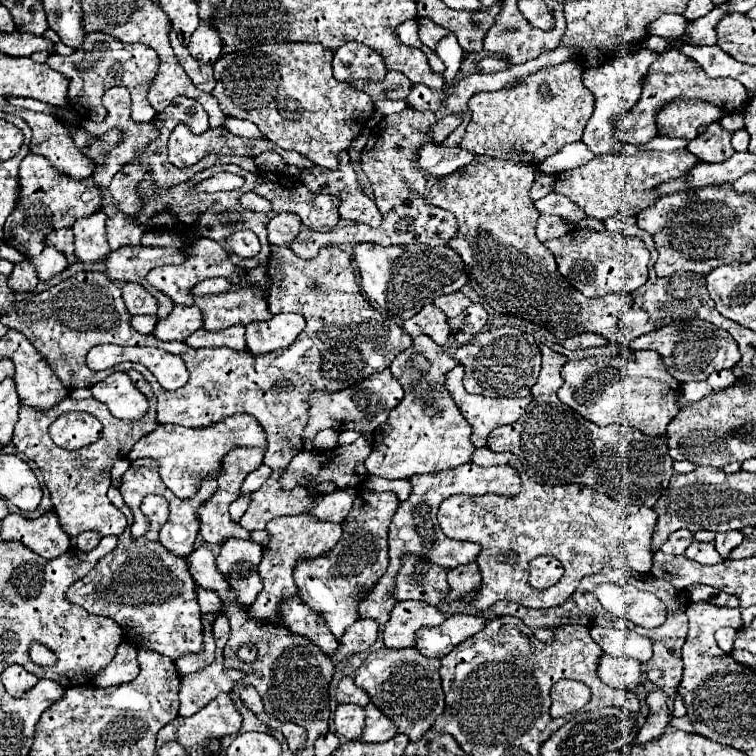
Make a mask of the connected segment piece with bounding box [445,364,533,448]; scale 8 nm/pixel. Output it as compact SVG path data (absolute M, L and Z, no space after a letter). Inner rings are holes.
M457 364L447 376L445 376L445 386L449 390L449 394L453 396L453 400L457 402L461 414L465 416L465 420L471 424L473 433L471 436L471 442L475 444L475 448L481 448L487 444L487 436L491 430L503 426L503 424L511 424L511 422L517 422L521 418L521 414L525 412L527 404L533 400L533 396L525 396L525 398L487 398L487 396L481 396L481 394L469 394L465 388L463 388L463 366Z

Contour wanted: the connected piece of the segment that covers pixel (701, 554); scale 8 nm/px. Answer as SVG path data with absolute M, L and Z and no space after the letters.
M693 542L693 546L689 546L689 550L685 550L685 556L699 562L699 564L719 564L719 562L723 562L723 558L715 550L713 542Z

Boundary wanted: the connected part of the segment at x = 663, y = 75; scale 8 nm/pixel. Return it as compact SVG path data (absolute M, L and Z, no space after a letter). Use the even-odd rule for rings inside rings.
M675 48L665 50L663 54L659 54L659 58L649 66L647 76L643 78L643 94L639 98L639 102L619 120L615 136L621 142L631 142L631 144L645 144L651 138L657 136L657 112L673 100L703 100L709 104L715 104L717 108L721 108L725 114L733 114L743 110L751 98L755 94L751 94L741 82L733 80L733 78L709 78L705 74L705 70L691 58L687 58L685 54L681 54Z

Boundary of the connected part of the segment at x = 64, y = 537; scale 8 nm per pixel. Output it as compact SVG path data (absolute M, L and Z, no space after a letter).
M55 512L31 520L21 514L9 514L1 520L1 538L19 540L43 558L57 558L71 546L69 534L61 528Z

